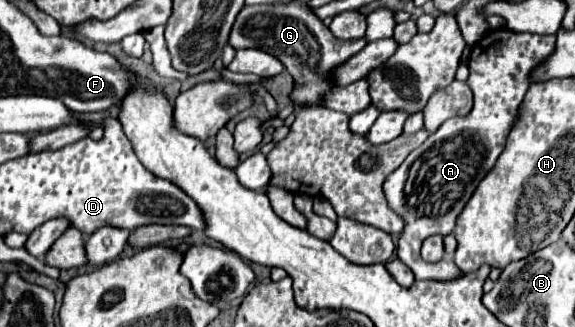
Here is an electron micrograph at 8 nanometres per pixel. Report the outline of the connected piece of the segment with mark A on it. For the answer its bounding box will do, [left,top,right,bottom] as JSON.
[383,27,555,279]

